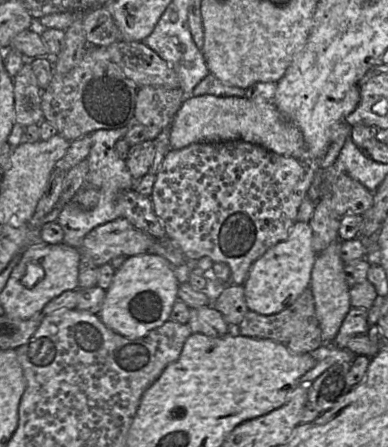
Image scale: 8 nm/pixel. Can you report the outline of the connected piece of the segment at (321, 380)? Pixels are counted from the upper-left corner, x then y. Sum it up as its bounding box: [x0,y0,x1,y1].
[307,363,351,414]

